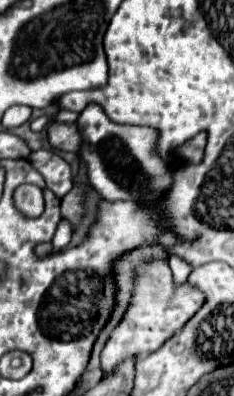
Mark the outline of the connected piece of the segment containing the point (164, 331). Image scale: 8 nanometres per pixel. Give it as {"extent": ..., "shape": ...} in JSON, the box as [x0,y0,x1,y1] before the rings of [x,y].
{"extent":[100,259,204,375],"shape":[[[152,259],[152,261],[146,261],[144,265],[136,267],[134,289],[132,289],[132,297],[126,307],[124,319],[114,327],[114,331],[110,333],[110,337],[102,349],[102,355],[100,355],[104,375],[108,375],[112,371],[112,367],[118,361],[122,361],[124,357],[142,359],[142,357],[154,353],[156,349],[160,349],[160,345],[168,337],[172,337],[176,331],[180,331],[196,315],[200,305],[204,305],[204,293],[200,293],[200,289],[196,289],[190,283],[174,285],[168,259]]]}

